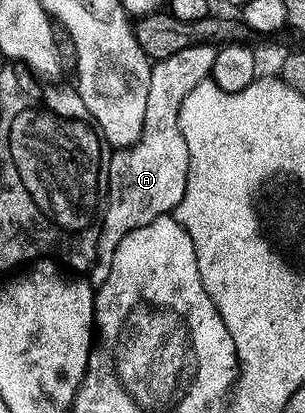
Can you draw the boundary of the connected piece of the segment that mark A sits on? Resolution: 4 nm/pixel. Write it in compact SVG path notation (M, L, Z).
M198 43L190 45L186 49L178 49L174 57L157 59L152 64L152 76L150 77L150 93L146 97L146 117L144 118L144 134L132 147L123 152L124 155L114 165L108 167L108 202L104 208L104 224L100 230L100 240L96 250L96 263L86 278L93 288L98 289L110 277L110 265L114 261L114 253L126 237L126 233L134 233L142 225L150 225L159 215L167 215L182 201L188 184L188 166L190 165L190 153L186 149L186 139L180 132L180 109L186 93L194 89L204 79L212 74L214 57L217 48L210 43Z

